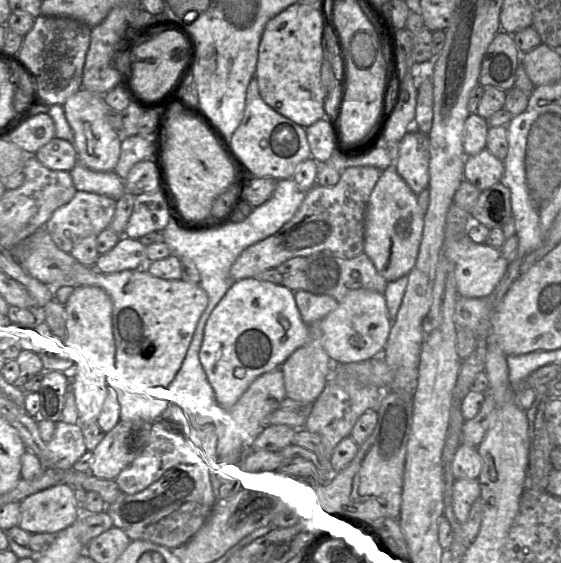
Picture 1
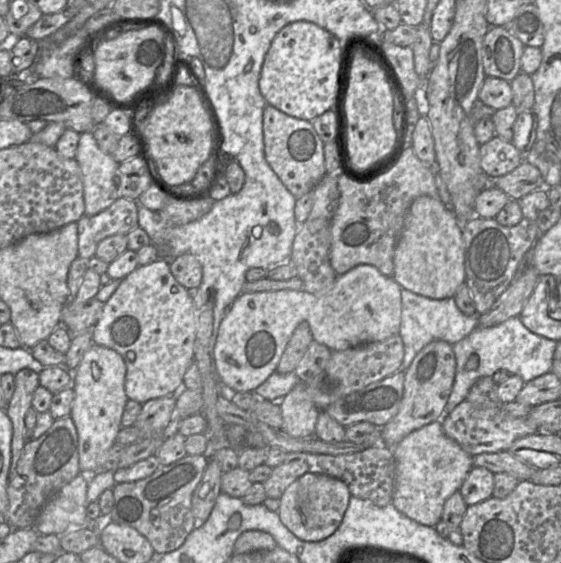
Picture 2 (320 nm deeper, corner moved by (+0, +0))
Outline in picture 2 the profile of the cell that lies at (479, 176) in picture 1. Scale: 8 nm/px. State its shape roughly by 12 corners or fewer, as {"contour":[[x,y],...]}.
{"contour":[[494,135],[480,145],[480,166],[490,178],[522,163],[512,142]]}

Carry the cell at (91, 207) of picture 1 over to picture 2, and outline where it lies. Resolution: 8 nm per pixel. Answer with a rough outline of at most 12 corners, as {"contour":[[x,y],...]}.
{"contour":[[118,198],[78,226],[78,257],[138,227],[137,201]]}

